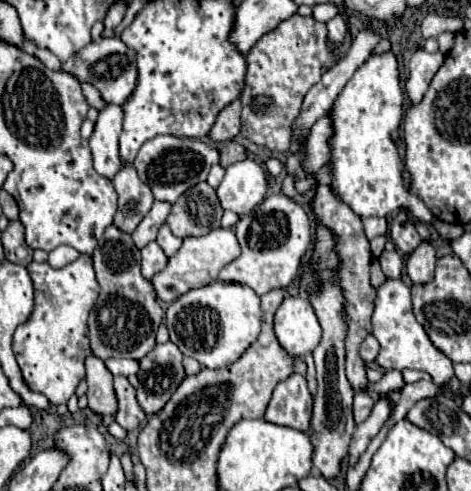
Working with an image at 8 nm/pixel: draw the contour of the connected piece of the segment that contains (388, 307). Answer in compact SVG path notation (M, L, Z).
M400 277L386 279L378 287L378 295L374 301L374 313L372 313L372 335L380 343L380 355L376 361L386 371L390 371L390 369L398 369L398 371L420 369L420 371L426 371L428 375L432 375L436 385L444 383L444 379L448 379L448 375L454 375L452 361L432 345L424 327L420 327L420 323L414 319L410 287Z

